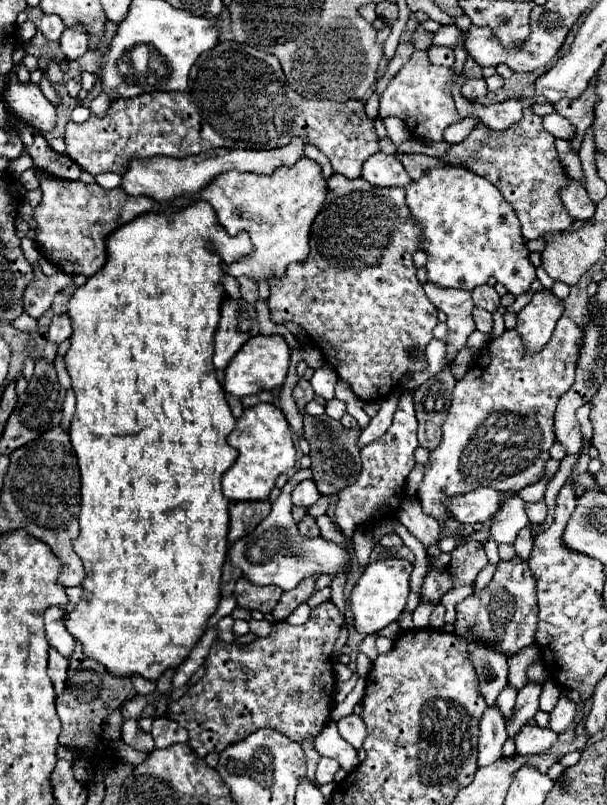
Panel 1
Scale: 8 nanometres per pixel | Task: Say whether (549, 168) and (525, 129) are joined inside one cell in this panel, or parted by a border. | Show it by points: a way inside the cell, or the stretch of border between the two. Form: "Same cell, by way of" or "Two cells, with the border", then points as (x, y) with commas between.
Same cell, by way of (539, 150)

